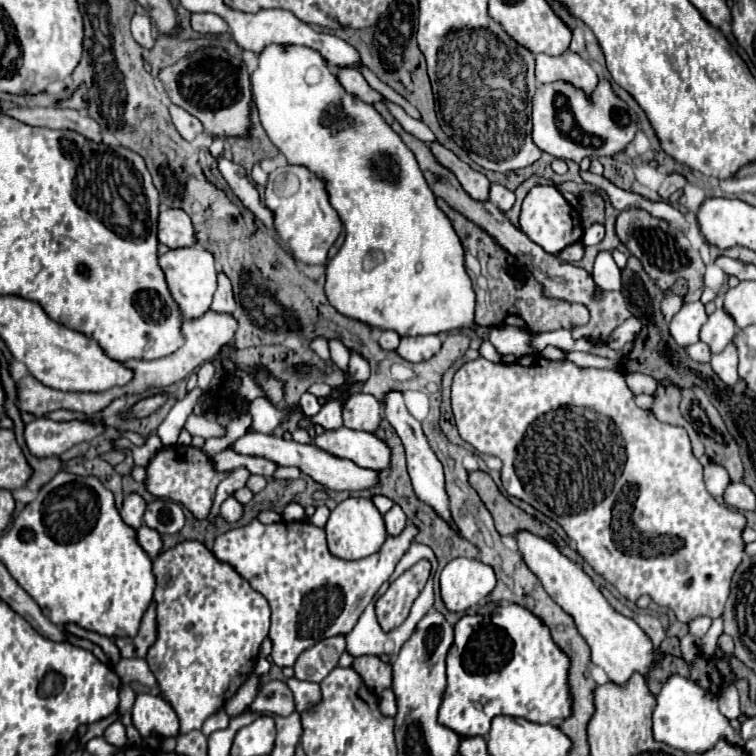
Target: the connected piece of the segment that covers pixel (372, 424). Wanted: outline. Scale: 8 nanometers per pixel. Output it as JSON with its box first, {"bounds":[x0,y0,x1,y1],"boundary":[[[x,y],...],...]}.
{"bounds":[344,393,382,433],"boundary":[[[356,393],[344,403],[344,425],[374,433],[380,427],[382,405],[374,395]]]}

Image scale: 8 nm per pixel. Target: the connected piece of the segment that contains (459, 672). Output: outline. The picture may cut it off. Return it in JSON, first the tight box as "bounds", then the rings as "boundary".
{"bounds":[440,605,572,737],"boundary":[[[522,605],[498,607],[490,619],[482,615],[464,615],[454,625],[454,643],[446,659],[448,687],[440,705],[440,723],[460,735],[486,737],[492,727],[492,719],[498,715],[524,717],[532,723],[560,725],[572,715],[572,691],[570,691],[570,657],[552,639],[550,627],[532,611]]]}

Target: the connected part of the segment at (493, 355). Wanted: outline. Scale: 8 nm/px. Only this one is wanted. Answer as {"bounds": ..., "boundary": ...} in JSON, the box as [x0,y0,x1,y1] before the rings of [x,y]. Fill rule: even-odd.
{"bounds":[480,339,500,363],"boundary":[[[484,339],[484,341],[482,341],[482,345],[480,345],[480,355],[482,355],[484,359],[490,359],[492,363],[498,363],[498,361],[500,361],[498,351],[492,347],[492,343],[490,343],[488,339]]]}

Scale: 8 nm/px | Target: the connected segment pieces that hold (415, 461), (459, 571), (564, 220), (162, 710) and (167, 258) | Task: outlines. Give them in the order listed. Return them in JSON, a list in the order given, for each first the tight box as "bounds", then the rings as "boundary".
[{"bounds":[382,391,456,529],"boundary":[[[388,391],[382,399],[382,405],[384,405],[384,413],[386,413],[386,419],[390,421],[390,425],[396,429],[396,433],[400,435],[402,443],[404,443],[404,449],[406,449],[406,461],[408,461],[408,473],[410,473],[410,479],[412,479],[412,485],[414,485],[414,491],[418,495],[420,501],[428,503],[430,507],[434,507],[454,529],[456,525],[452,523],[450,519],[450,511],[448,511],[448,495],[444,491],[444,469],[442,469],[442,463],[440,459],[436,457],[436,453],[432,451],[424,431],[422,431],[422,425],[418,419],[414,419],[406,405],[404,405],[404,393],[402,391]]]},{"bounds":[440,559,494,611],"boundary":[[[452,559],[440,575],[442,601],[450,611],[466,611],[476,607],[492,593],[494,587],[494,569],[478,559]]]},{"bounds":[520,185,584,257],"boundary":[[[534,185],[528,191],[528,195],[522,201],[522,209],[520,209],[520,229],[530,241],[534,241],[546,253],[554,257],[568,245],[582,241],[584,237],[578,211],[564,199],[562,191],[558,191],[556,185]]]},{"bounds":[132,695,180,739],"boundary":[[[138,695],[132,707],[132,721],[142,737],[156,735],[160,739],[168,739],[176,737],[180,731],[180,723],[174,709],[160,695]]]},{"bounds":[160,247,216,319],"boundary":[[[180,247],[180,249],[170,249],[160,257],[160,267],[166,275],[168,287],[172,297],[176,299],[178,307],[182,307],[182,315],[188,319],[200,317],[210,309],[212,295],[216,291],[216,263],[214,255],[208,253],[202,247]]]}]

